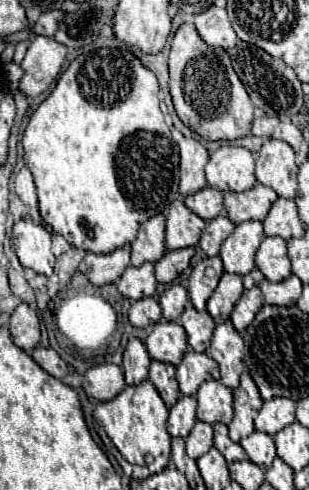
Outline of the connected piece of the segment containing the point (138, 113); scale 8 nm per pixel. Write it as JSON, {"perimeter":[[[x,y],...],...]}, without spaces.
{"perimeter":[[[101,48],[101,50],[89,52],[89,54],[77,56],[67,66],[67,70],[59,76],[49,98],[45,102],[41,102],[41,106],[31,114],[29,124],[23,132],[23,148],[25,148],[27,166],[35,178],[35,186],[37,186],[37,194],[39,194],[39,212],[41,212],[41,218],[53,228],[53,232],[61,234],[75,248],[81,248],[85,252],[105,254],[105,252],[113,252],[113,248],[129,246],[135,240],[141,222],[149,220],[155,214],[165,212],[165,208],[169,208],[169,204],[173,200],[183,198],[179,194],[179,148],[173,142],[169,126],[163,120],[163,112],[159,108],[157,94],[159,94],[159,82],[157,82],[155,72],[149,70],[147,66],[143,66],[141,60],[133,52],[129,52],[127,48]]]}

